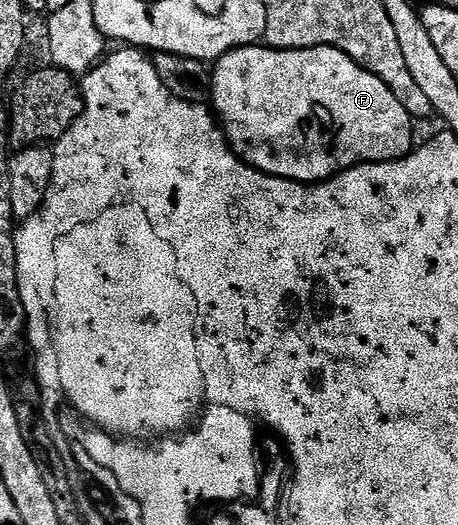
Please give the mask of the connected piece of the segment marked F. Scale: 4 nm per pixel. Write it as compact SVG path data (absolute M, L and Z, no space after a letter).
M266 45L237 47L234 51L225 53L220 59L214 60L213 70L210 72L209 99L213 104L214 114L222 126L223 134L227 137L227 144L243 162L248 163L251 167L256 167L259 171L264 171L266 175L272 175L278 179L288 179L294 183L321 183L325 179L332 179L333 176L348 171L350 167L355 167L359 163L393 161L405 157L413 149L413 142L411 143L413 120L411 114L405 109L405 105L401 105L401 101L397 101L397 97L393 97L393 89L389 89L389 85L385 85L385 81L381 81L381 77L359 67L345 53L332 47L310 47L292 51L279 51L275 47Z

